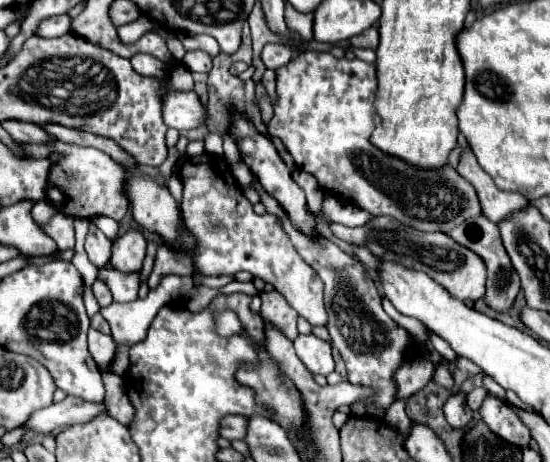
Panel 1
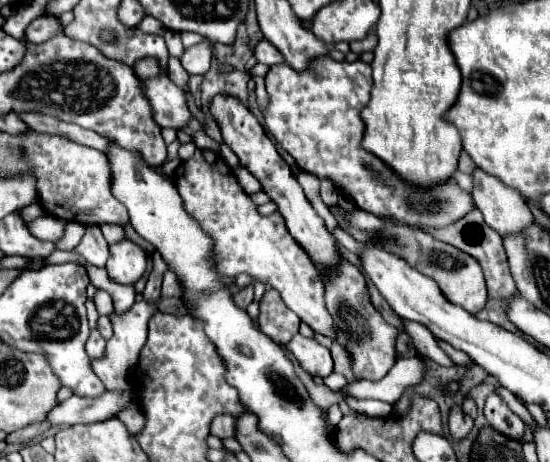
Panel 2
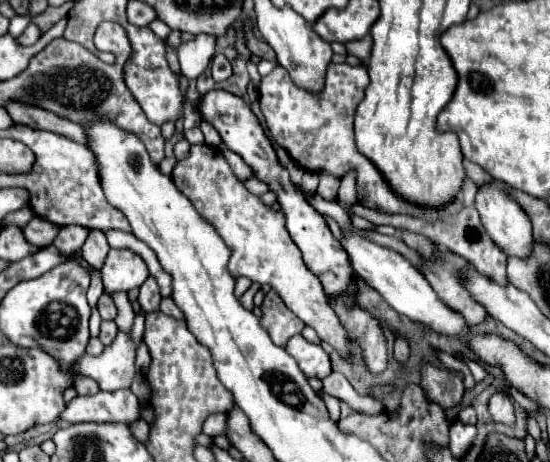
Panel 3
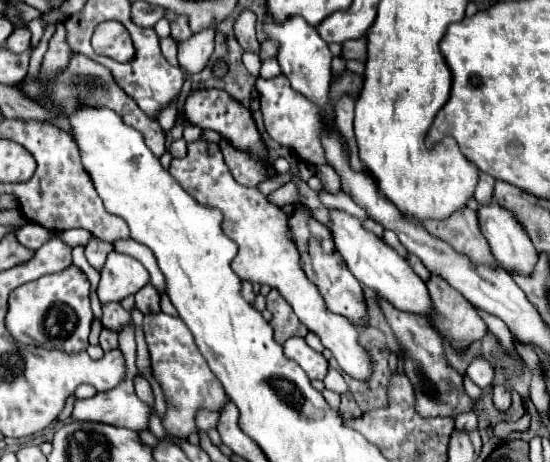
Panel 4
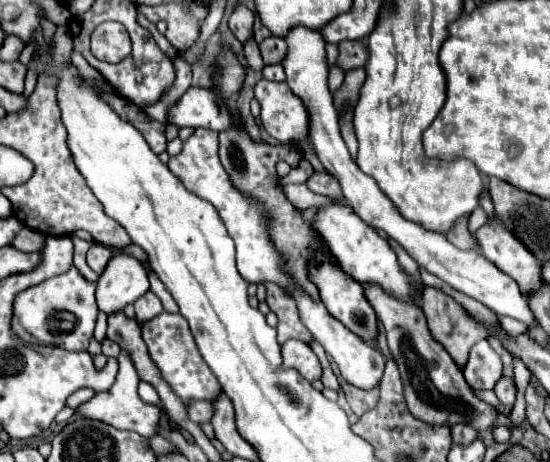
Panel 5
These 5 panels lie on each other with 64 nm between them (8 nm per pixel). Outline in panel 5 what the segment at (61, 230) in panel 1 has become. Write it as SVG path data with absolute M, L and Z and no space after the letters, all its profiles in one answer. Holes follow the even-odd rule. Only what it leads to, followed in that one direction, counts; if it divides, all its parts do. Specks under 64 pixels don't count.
M22 228L22 232L14 238L14 248L16 250L22 250L22 252L32 252L32 250L38 250L44 246L44 236L36 230L30 230L30 228Z

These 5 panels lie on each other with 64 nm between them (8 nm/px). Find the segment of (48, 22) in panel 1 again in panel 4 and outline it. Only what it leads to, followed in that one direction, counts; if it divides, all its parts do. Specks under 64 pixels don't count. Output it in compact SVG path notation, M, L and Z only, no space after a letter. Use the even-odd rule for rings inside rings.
M18 28L18 30L14 30L14 32L8 36L8 40L6 40L4 46L6 46L10 52L14 52L14 54L24 52L24 50L30 46L30 30L28 30L28 28Z

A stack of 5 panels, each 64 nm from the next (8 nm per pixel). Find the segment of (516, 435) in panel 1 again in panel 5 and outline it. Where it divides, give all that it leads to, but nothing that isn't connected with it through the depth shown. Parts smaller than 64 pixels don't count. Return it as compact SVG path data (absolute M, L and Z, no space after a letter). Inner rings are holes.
M502 376L502 378L498 380L494 392L496 392L496 396L498 396L504 404L512 404L512 402L516 400L516 392L518 392L514 378L510 378L510 376Z

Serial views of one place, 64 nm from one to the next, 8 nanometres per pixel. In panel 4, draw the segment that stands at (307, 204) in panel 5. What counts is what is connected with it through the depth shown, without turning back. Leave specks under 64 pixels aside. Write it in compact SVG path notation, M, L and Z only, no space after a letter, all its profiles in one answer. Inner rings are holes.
M288 182L288 184L284 184L282 188L278 188L272 196L268 196L270 198L270 202L274 202L274 204L278 204L280 208L288 208L288 204L300 204L300 206L306 206L306 200L300 196L300 192L298 192L298 186L294 184L294 182ZM342 191L336 194L319 193L318 198L320 198L322 205L327 209L341 209L360 220L368 218L366 211Z

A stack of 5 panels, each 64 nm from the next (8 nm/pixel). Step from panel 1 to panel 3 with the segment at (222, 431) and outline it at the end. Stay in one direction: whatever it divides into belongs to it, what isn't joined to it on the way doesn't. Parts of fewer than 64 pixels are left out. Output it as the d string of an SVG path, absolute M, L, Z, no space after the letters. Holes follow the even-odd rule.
M210 414L204 424L202 424L202 432L208 434L208 436L214 436L214 434L224 434L222 428L226 426L226 414Z

